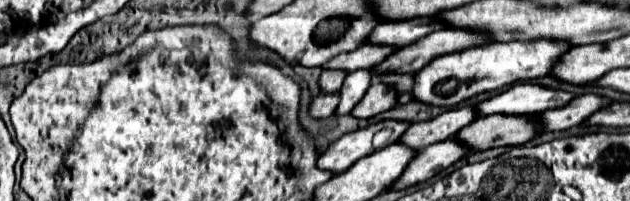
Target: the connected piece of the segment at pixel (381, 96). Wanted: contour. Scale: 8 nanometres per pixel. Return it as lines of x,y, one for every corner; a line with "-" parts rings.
374,82
366,90
366,96
352,110
352,116
354,118
372,118
372,116
378,116
394,108
394,104
396,104
396,90
382,82

